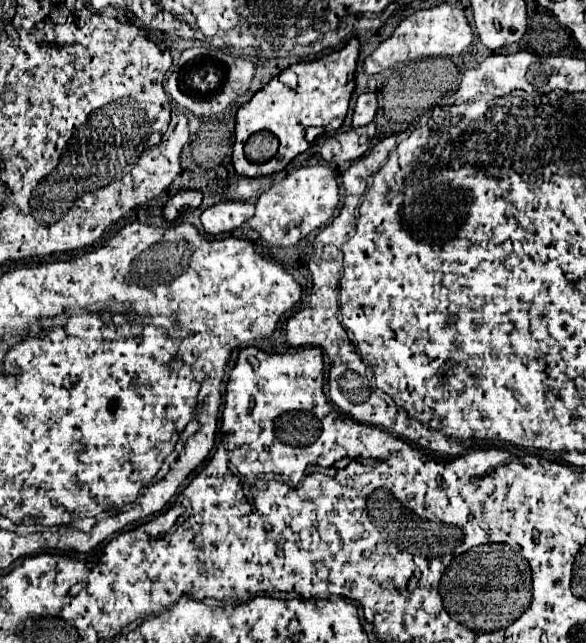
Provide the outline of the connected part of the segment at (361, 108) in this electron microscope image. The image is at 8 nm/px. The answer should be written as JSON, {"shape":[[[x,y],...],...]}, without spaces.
{"shape":[[[364,92],[358,96],[356,100],[356,106],[354,106],[354,118],[352,118],[352,126],[358,128],[358,126],[366,126],[374,120],[374,114],[376,114],[376,108],[378,108],[378,100],[376,100],[376,94],[370,94],[370,92]]]}

